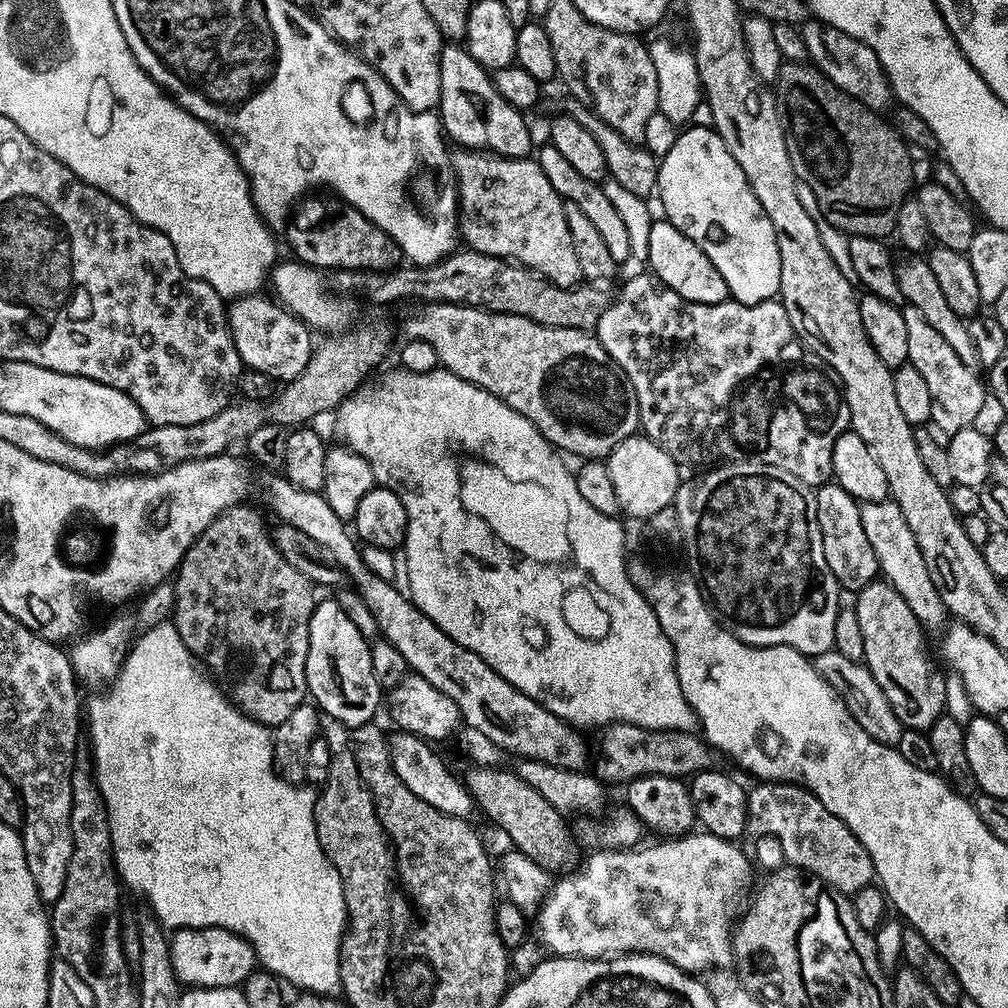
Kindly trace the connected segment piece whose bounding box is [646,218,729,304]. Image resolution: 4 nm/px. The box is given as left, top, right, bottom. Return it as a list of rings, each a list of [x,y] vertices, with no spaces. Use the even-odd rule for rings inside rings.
[[[666,218],[657,219],[650,226],[650,250],[646,264],[652,275],[666,282],[666,286],[670,286],[674,294],[690,302],[720,304],[729,299],[726,282],[722,274],[718,274],[714,262],[710,262],[704,251]]]

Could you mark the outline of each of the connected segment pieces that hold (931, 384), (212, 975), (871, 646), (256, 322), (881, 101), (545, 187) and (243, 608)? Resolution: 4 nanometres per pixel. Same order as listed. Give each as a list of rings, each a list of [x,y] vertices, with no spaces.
[[[904,308],[906,318],[906,343],[910,345],[908,363],[922,374],[922,379],[926,381],[926,387],[930,389],[932,399],[931,423],[937,424],[944,431],[944,434],[951,434],[971,428],[977,423],[980,411],[984,408],[984,396],[986,400],[986,384],[983,379],[976,377],[976,368],[966,366],[958,354],[954,354],[954,349],[946,343],[946,338],[922,318],[922,313],[913,308]]]
[[[182,928],[173,931],[168,949],[176,979],[184,986],[234,988],[243,985],[258,968],[252,943],[225,928]]]
[[[877,578],[855,593],[854,603],[858,614],[858,627],[862,630],[862,641],[865,643],[863,663],[868,665],[878,686],[882,686],[882,694],[886,694],[886,702],[898,714],[905,728],[927,730],[940,716],[946,712],[946,676],[932,665],[928,652],[924,649],[924,625],[914,618],[914,610],[906,606],[906,598],[894,590],[894,586]]]
[[[264,295],[235,297],[226,308],[228,329],[232,331],[232,341],[245,369],[268,375],[273,382],[292,381],[306,370],[310,362],[314,349],[313,333],[304,321],[288,311],[283,304],[271,295]]]
[[[817,20],[807,21],[801,27],[801,32],[806,42],[809,59],[820,72],[826,74],[844,93],[850,94],[867,108],[879,112],[885,111],[884,108],[894,98],[892,87],[889,86],[884,68],[878,62],[878,56],[865,43]]]
[[[460,150],[452,160],[458,197],[460,234],[471,251],[500,256],[532,269],[563,288],[575,288],[582,277],[570,226],[566,226],[564,201],[550,186],[535,159],[515,160],[479,150]]]
[[[241,502],[227,508],[188,547],[188,553],[182,557],[174,573],[176,597],[170,620],[182,642],[186,642],[193,657],[211,673],[224,695],[245,716],[265,726],[275,726],[286,722],[290,713],[305,703],[308,696],[306,654],[310,618],[318,596],[312,593],[312,581],[298,574],[274,546],[269,529],[264,529],[265,513],[250,505]]]

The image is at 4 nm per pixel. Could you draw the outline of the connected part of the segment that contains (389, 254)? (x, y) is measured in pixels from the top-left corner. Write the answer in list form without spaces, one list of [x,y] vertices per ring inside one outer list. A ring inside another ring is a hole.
[[[312,194],[301,200],[286,225],[288,244],[295,259],[321,270],[349,268],[363,272],[386,272],[401,263],[402,253],[394,238],[370,222],[366,214],[342,199],[323,200],[316,195],[320,194]]]

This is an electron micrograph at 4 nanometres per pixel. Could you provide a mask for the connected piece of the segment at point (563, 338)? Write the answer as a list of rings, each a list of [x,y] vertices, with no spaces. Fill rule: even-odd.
[[[428,302],[417,308],[420,309],[405,322],[403,335],[409,340],[430,342],[443,367],[506,402],[506,406],[526,417],[561,453],[573,452],[579,458],[607,458],[618,442],[637,435],[640,415],[634,386],[591,331],[551,328],[530,318],[505,312],[485,312],[467,304]]]

